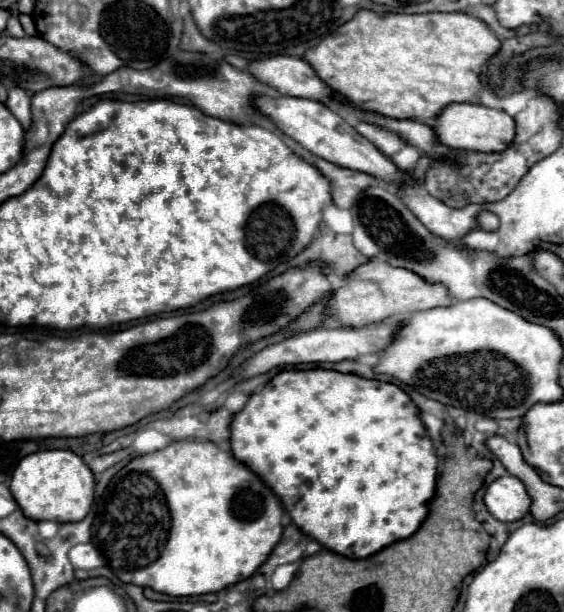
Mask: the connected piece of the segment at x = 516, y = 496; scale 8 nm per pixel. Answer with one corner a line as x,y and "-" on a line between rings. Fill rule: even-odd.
505,475
487,487
485,505
499,521
519,521
529,513
531,497
517,477

